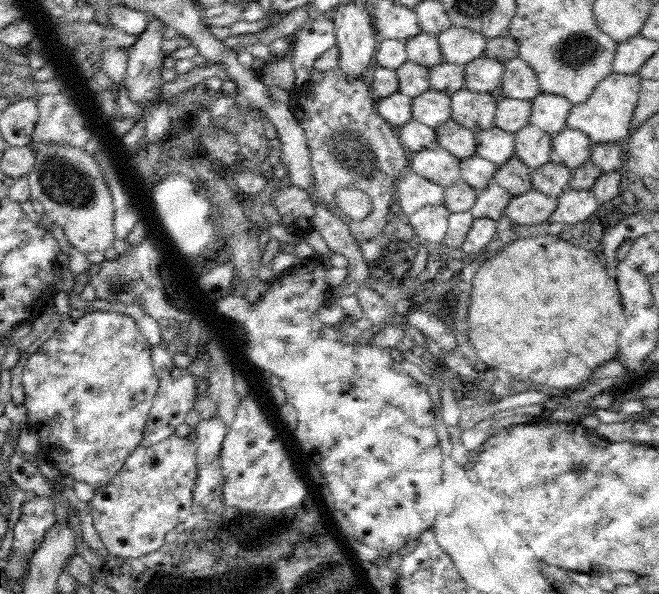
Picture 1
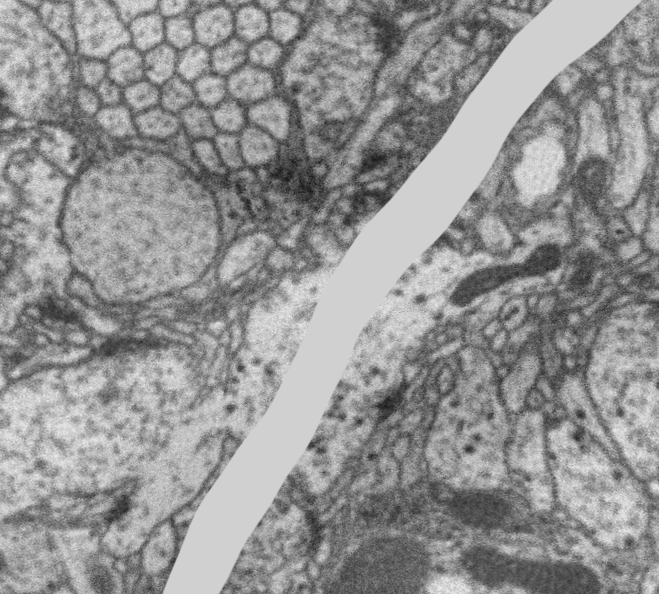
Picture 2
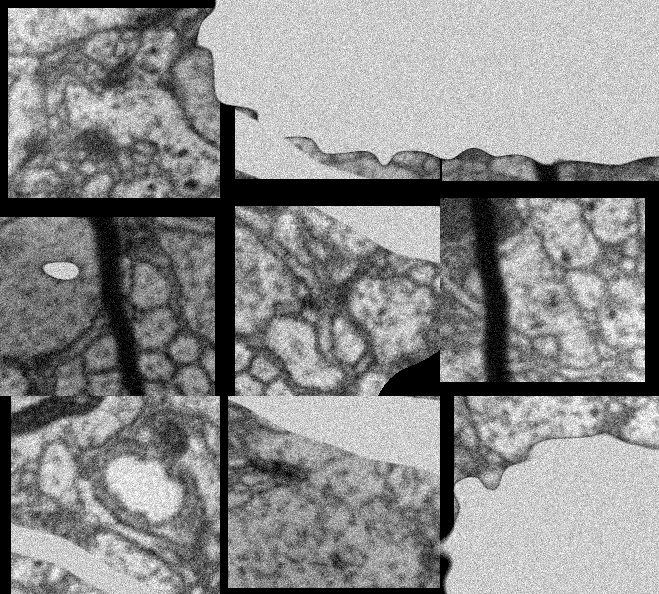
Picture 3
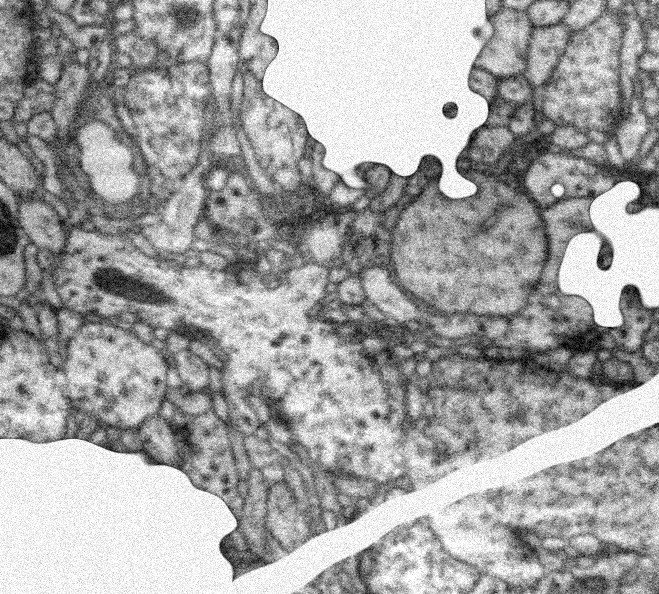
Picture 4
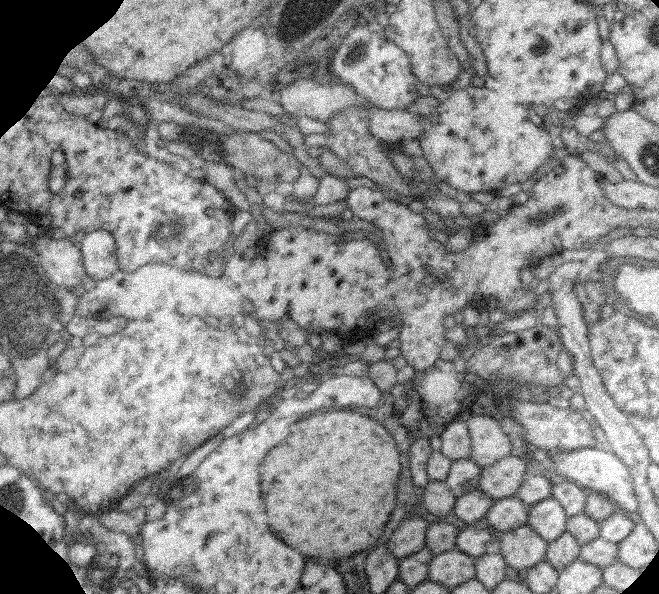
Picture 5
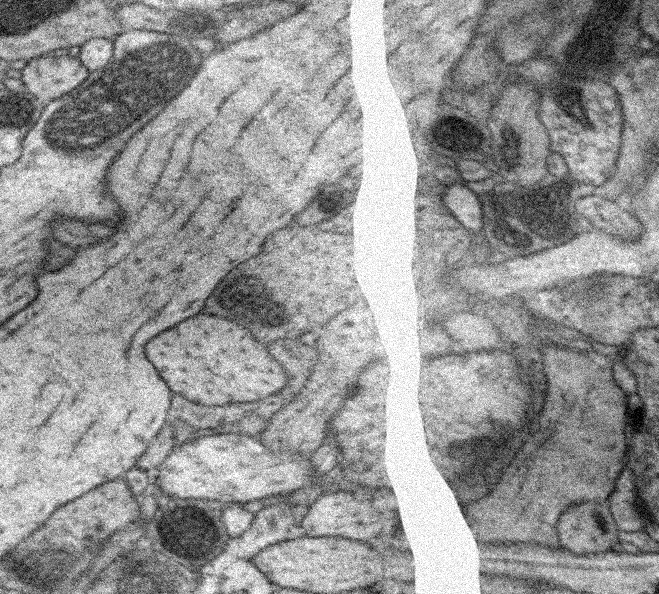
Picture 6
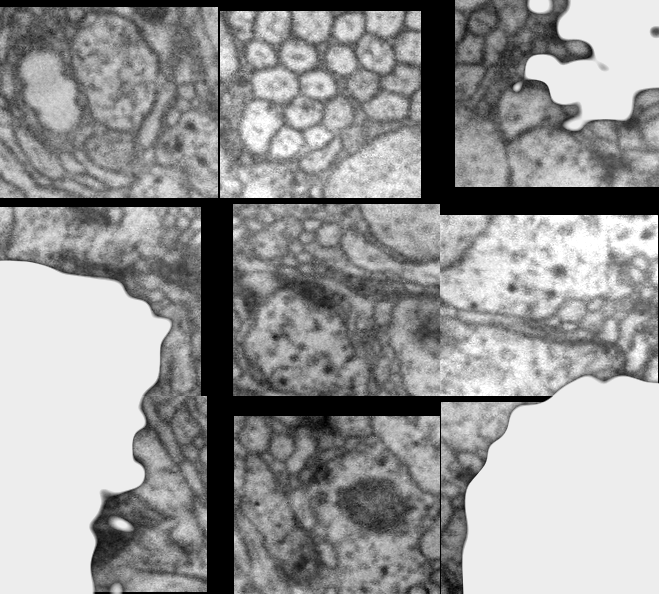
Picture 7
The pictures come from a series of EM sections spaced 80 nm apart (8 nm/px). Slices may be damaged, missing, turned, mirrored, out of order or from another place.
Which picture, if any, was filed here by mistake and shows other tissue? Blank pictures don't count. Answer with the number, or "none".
6

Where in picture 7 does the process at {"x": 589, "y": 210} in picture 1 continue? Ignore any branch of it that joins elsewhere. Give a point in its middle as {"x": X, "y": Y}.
{"x": 463, "y": 81}

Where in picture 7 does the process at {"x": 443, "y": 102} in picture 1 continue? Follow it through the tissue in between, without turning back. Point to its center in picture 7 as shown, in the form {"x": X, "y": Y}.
{"x": 273, "y": 23}

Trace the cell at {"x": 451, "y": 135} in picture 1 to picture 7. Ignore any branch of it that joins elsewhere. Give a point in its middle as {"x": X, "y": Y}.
{"x": 299, "y": 58}

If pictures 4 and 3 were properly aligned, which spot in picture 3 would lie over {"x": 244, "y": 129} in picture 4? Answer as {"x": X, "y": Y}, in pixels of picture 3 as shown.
{"x": 268, "y": 250}

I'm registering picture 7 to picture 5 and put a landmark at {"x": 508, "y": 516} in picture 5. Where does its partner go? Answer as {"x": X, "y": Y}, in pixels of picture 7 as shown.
{"x": 302, "y": 54}

